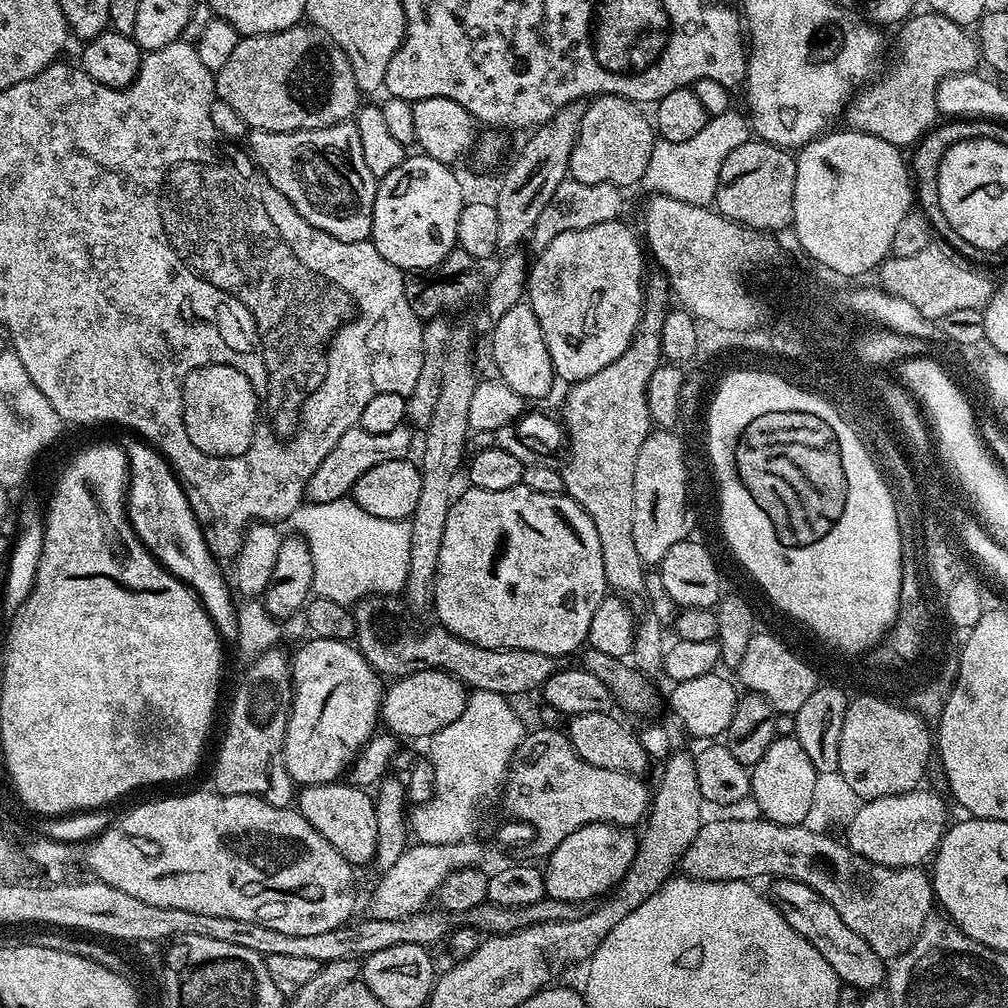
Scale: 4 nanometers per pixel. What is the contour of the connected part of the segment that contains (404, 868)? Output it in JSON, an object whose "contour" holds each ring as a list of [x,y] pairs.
{"contour":[[[477,838],[460,840],[457,844],[422,844],[408,846],[398,862],[376,881],[376,889],[368,900],[367,915],[374,919],[402,919],[425,911],[428,899],[440,891],[442,882],[459,868],[480,868],[488,856],[488,848]]]}

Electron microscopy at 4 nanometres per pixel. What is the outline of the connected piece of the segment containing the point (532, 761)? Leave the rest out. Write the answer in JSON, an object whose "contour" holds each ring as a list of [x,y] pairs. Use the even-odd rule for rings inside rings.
{"contour":[[[546,728],[536,732],[521,744],[520,751],[512,757],[508,769],[506,783],[502,788],[504,808],[513,821],[529,824],[534,833],[534,845],[541,858],[547,857],[563,840],[570,838],[574,830],[587,824],[618,824],[621,826],[639,825],[650,811],[650,788],[639,776],[631,776],[628,772],[615,772],[598,766],[590,766],[574,750],[563,731],[551,732]]]}

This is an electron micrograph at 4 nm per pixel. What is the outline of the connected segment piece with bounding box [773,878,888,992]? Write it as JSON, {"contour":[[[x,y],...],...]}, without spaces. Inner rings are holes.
{"contour":[[[777,879],[773,884],[775,905],[796,933],[801,934],[838,974],[841,983],[867,992],[881,987],[887,979],[887,965],[862,938],[850,930],[850,926],[839,917],[838,910],[826,902],[812,887],[797,880]]]}

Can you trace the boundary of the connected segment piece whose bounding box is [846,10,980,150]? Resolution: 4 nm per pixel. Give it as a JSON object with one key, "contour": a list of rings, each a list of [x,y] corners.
{"contour":[[[924,10],[921,16],[913,14],[907,17],[902,27],[904,29],[900,32],[900,40],[904,43],[904,57],[881,80],[873,79],[865,83],[853,95],[848,101],[846,121],[848,120],[849,129],[865,132],[874,138],[882,138],[882,142],[890,142],[894,147],[904,150],[915,145],[920,137],[937,123],[936,88],[940,81],[946,76],[973,71],[978,66],[977,62],[980,62],[980,51],[977,39],[968,34],[969,29],[965,25],[950,22],[950,18],[940,16],[931,10]]]}

